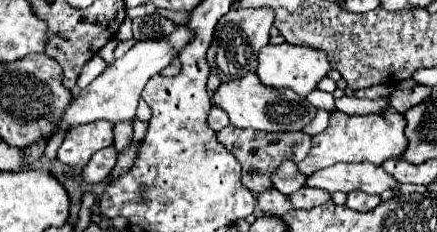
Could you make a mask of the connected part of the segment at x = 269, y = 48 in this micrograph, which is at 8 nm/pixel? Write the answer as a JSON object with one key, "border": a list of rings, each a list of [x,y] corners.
{"border":[[[267,44],[265,48],[259,50],[259,66],[257,66],[257,76],[265,86],[273,88],[291,88],[299,96],[307,96],[311,90],[315,90],[317,82],[325,78],[329,72],[329,60],[327,54],[309,46],[295,46],[295,44]]]}

